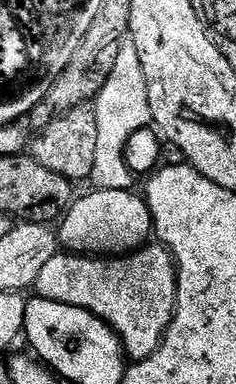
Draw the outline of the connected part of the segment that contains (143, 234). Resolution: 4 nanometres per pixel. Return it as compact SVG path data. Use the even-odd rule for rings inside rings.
M95 189L84 197L76 196L71 208L63 214L57 225L60 246L72 255L114 257L142 249L153 237L151 212L146 200L131 189L109 191Z

